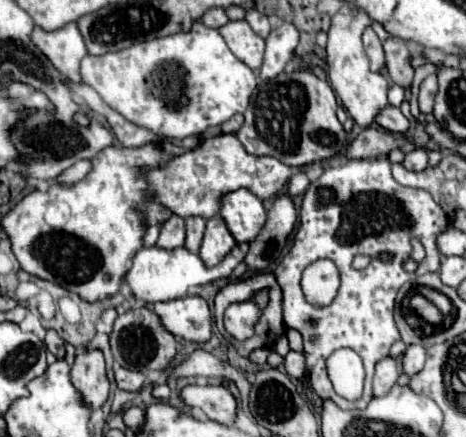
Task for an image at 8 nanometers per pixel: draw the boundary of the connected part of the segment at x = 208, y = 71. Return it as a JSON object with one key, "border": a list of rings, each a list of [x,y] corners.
{"border":[[[196,21],[192,29],[186,33],[176,33],[162,39],[150,39],[144,43],[134,43],[128,49],[106,53],[100,57],[86,55],[80,65],[80,75],[86,85],[94,87],[96,93],[112,109],[122,113],[128,121],[172,139],[200,135],[208,127],[222,125],[232,115],[244,113],[248,105],[248,97],[256,87],[256,77],[252,69],[228,49],[226,41],[216,29],[202,25],[202,21]]]}

